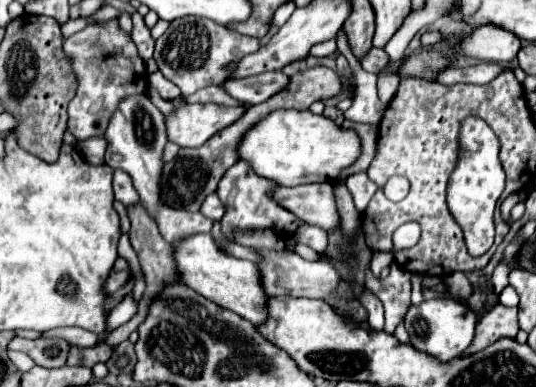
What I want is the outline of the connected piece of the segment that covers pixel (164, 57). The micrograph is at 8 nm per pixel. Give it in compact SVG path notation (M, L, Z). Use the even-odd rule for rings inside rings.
M182 17L172 21L166 33L156 39L154 59L164 77L180 87L182 95L192 95L202 87L220 85L226 79L226 65L232 65L258 49L260 43L254 37L244 37L206 17Z

